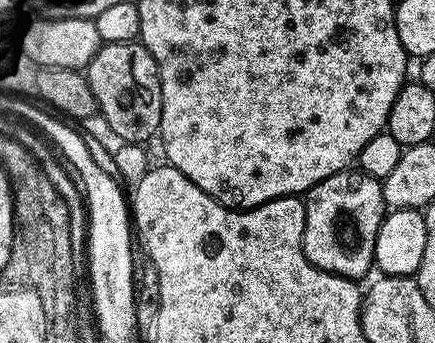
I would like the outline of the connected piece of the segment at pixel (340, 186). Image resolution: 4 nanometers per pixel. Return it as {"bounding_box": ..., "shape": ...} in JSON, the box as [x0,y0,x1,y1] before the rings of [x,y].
{"bounding_box":[304,170,388,281],"shape":[[[361,170],[337,172],[313,190],[305,193],[306,225],[304,254],[310,264],[325,272],[335,272],[357,281],[375,267],[376,238],[386,217],[388,205],[382,193],[382,181]]]}

